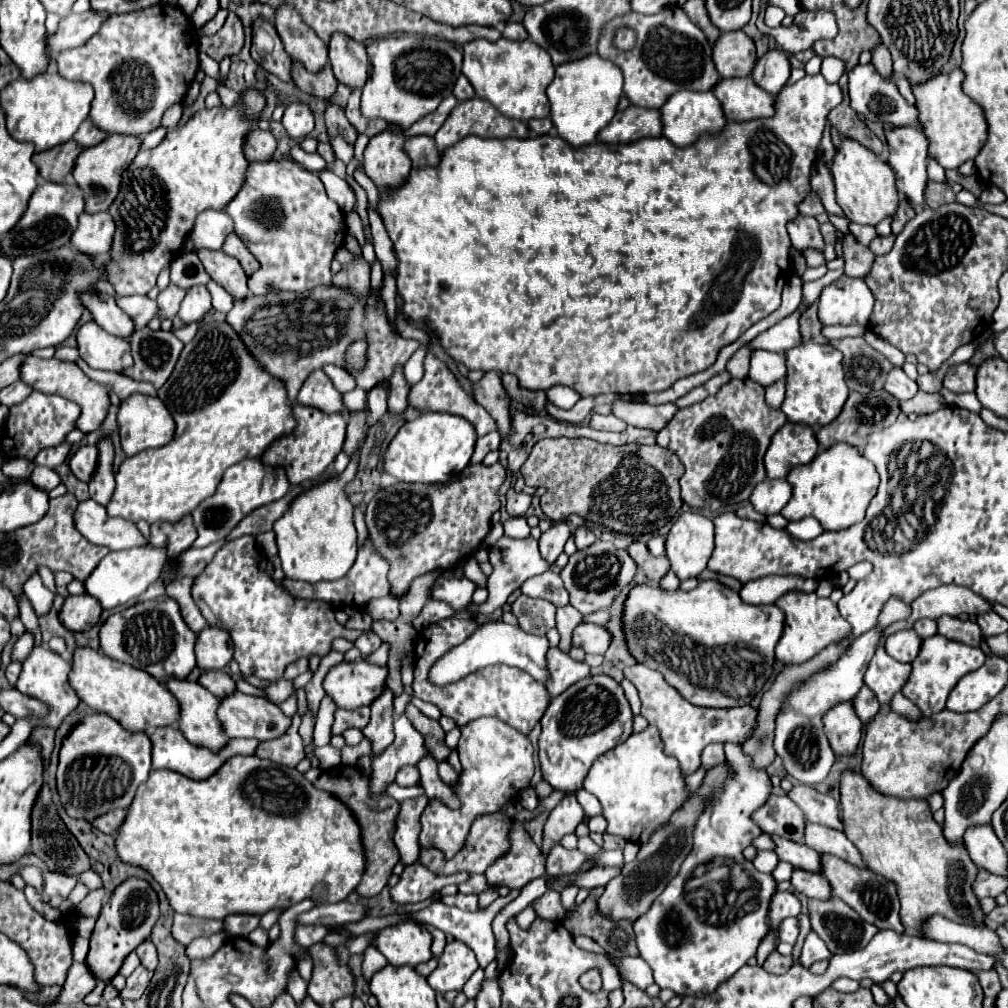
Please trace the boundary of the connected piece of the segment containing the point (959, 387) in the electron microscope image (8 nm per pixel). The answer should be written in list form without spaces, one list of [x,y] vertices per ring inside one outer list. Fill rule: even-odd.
[[[957,364],[947,372],[943,386],[949,388],[951,392],[975,392],[975,376],[977,376],[977,366]]]

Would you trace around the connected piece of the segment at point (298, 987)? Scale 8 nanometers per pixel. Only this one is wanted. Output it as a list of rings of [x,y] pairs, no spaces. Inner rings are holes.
[[[295,974],[295,976],[291,978],[291,982],[289,982],[289,986],[287,986],[287,992],[293,996],[293,1000],[295,1000],[297,1004],[305,1000],[305,996],[307,996],[307,984],[301,980],[299,974]]]

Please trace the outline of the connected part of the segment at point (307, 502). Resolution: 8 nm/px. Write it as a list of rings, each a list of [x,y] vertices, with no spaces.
[[[356,453],[347,468],[337,474],[337,480],[325,480],[325,484],[307,486],[307,490],[297,496],[297,500],[293,500],[289,512],[281,516],[283,520],[273,526],[285,578],[309,584],[321,580],[339,580],[355,564],[357,530],[353,524],[353,506],[347,500],[343,488],[349,480],[353,480],[358,463],[359,453]]]

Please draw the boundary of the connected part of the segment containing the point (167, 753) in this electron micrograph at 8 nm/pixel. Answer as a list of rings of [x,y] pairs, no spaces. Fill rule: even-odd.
[[[157,728],[157,732],[153,732],[151,736],[151,744],[153,744],[153,770],[175,770],[181,772],[193,780],[203,780],[207,776],[211,776],[213,772],[217,772],[217,768],[221,768],[221,764],[235,754],[255,754],[259,742],[257,740],[233,740],[233,744],[229,744],[229,748],[225,748],[225,752],[221,752],[221,756],[213,756],[213,752],[205,752],[203,748],[193,748],[193,744],[189,744],[185,740],[185,736],[181,736],[179,728]]]

